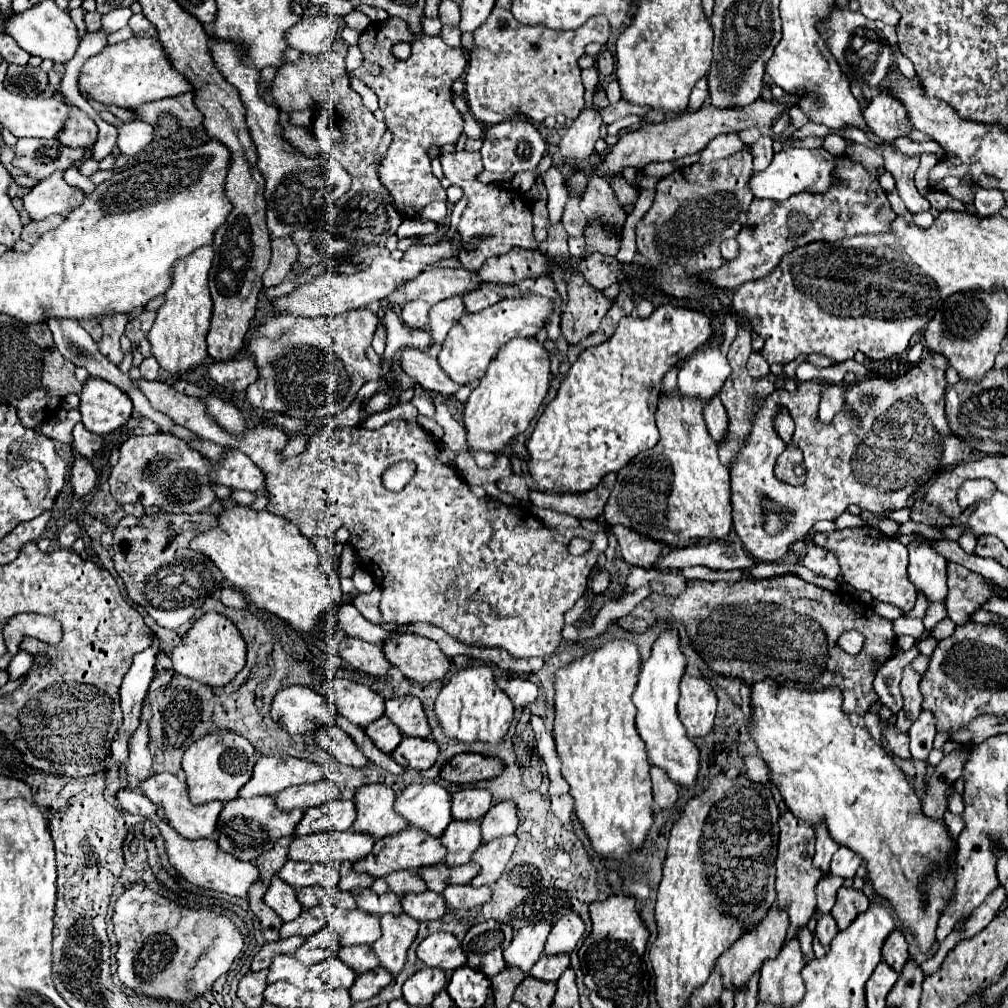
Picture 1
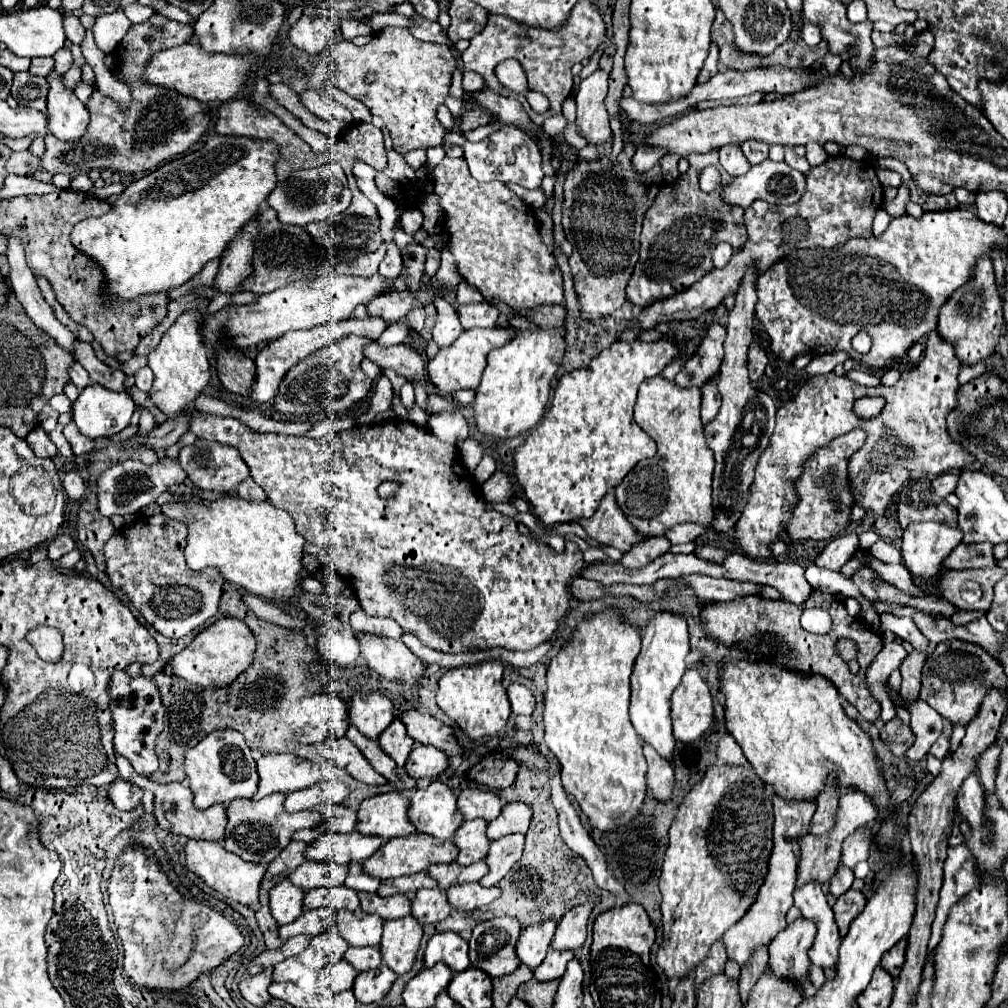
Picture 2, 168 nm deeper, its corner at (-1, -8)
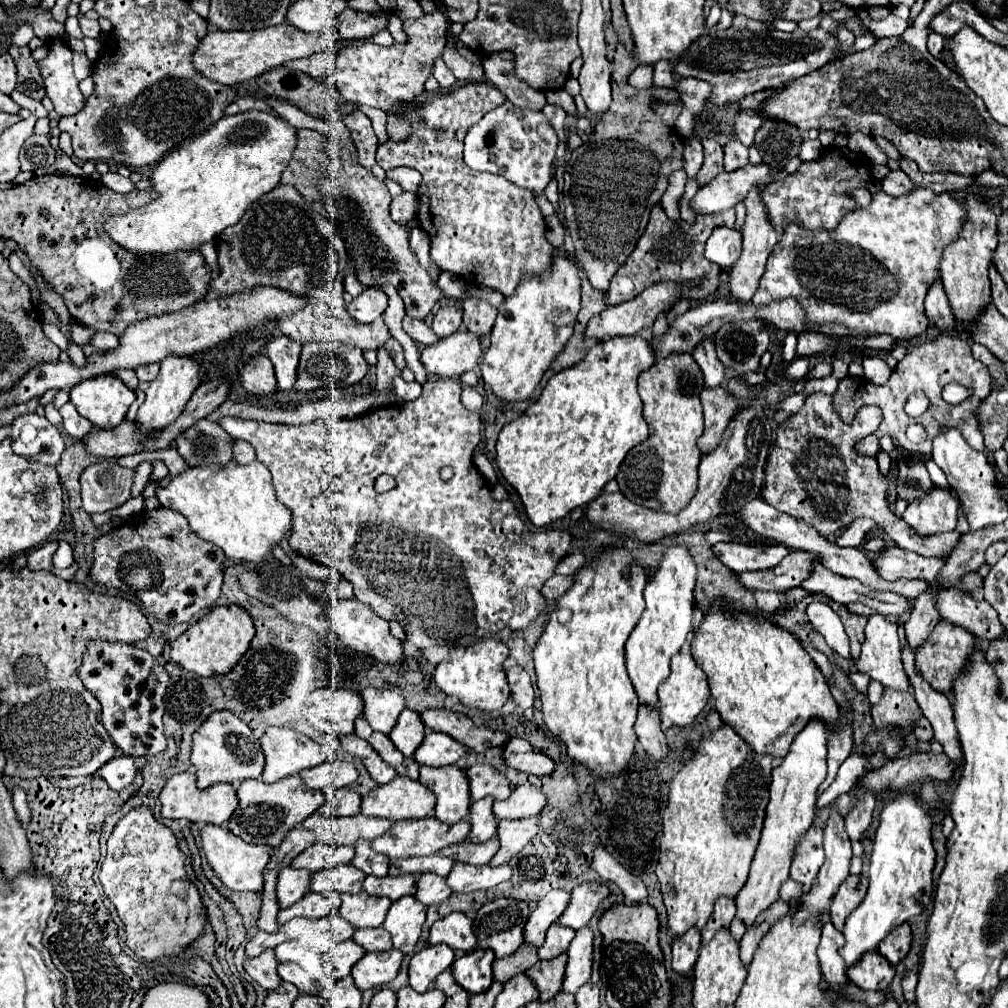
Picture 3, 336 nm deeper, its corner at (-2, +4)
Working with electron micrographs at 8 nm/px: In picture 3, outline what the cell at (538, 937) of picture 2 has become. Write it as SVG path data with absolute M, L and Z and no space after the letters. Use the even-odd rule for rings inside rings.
M551 890L551 894L541 898L525 924L525 942L531 942L533 946L541 946L545 942L547 928L553 922L557 922L559 914L563 914L569 902L571 902L571 894L565 890Z

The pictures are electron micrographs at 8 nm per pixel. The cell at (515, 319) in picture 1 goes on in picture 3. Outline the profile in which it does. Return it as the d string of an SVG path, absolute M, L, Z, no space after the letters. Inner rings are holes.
M459 330L421 352L419 362L429 374L441 378L459 378L467 370L475 370L481 358L481 342L469 330Z

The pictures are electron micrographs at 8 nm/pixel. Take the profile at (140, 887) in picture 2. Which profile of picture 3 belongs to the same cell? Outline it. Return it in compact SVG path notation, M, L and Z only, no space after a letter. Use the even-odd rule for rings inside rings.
M135 808L115 824L111 836L107 838L107 856L101 866L99 880L107 898L117 908L117 914L127 932L127 946L131 946L137 958L155 960L159 956L179 954L203 932L207 914L195 884L187 878L185 854L179 850L179 842L173 830L161 824L149 808Z

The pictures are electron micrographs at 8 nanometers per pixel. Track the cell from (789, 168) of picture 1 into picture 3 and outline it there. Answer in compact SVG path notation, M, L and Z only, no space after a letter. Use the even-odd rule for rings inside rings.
M747 164L745 168L739 168L731 174L721 172L711 182L707 182L705 186L699 188L699 192L689 200L689 208L695 214L725 212L725 210L733 208L737 202L741 202L755 182L767 184L769 174L773 174L773 178L785 176L783 170L771 172L763 164L759 164L759 166Z

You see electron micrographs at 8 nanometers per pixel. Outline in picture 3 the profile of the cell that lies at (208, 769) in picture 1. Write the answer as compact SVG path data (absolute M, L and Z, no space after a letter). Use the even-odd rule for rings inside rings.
M229 710L213 712L201 728L193 734L193 750L191 750L191 764L195 766L197 786L207 788L217 782L239 784L247 778L261 778L265 756L261 750L261 742L253 736L251 728L239 720Z

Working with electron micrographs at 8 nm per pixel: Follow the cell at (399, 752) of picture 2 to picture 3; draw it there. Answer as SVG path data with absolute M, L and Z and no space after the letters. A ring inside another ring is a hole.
M405 708L403 714L399 716L399 722L395 724L395 730L389 734L389 738L395 742L395 746L401 754L413 756L425 738L423 730L425 730L425 724L423 724L421 716L417 712Z

